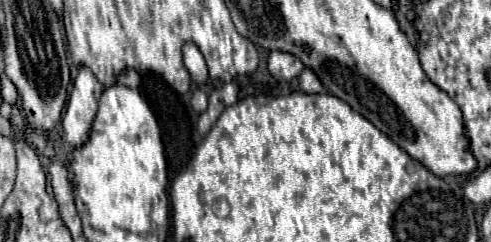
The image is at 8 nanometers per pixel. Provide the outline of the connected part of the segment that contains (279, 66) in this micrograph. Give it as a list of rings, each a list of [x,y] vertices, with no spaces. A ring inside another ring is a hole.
[[[271,51],[267,57],[267,71],[273,79],[289,83],[291,79],[295,79],[303,71],[303,63],[289,53]]]

